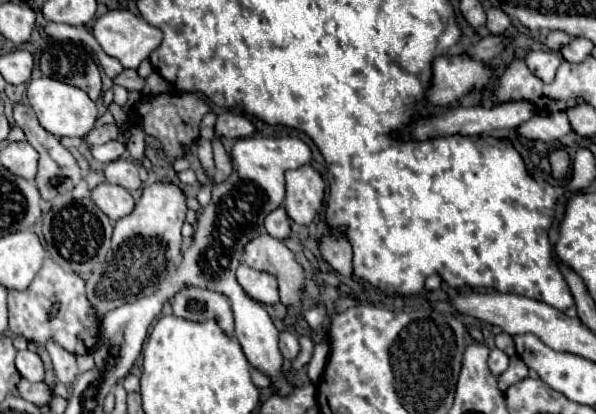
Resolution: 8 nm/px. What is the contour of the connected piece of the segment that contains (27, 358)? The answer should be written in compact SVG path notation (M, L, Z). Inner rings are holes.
M19 350L17 352L17 370L19 374L29 380L29 382L43 382L45 378L45 368L43 368L43 362L39 358L37 352L31 352L31 350Z

